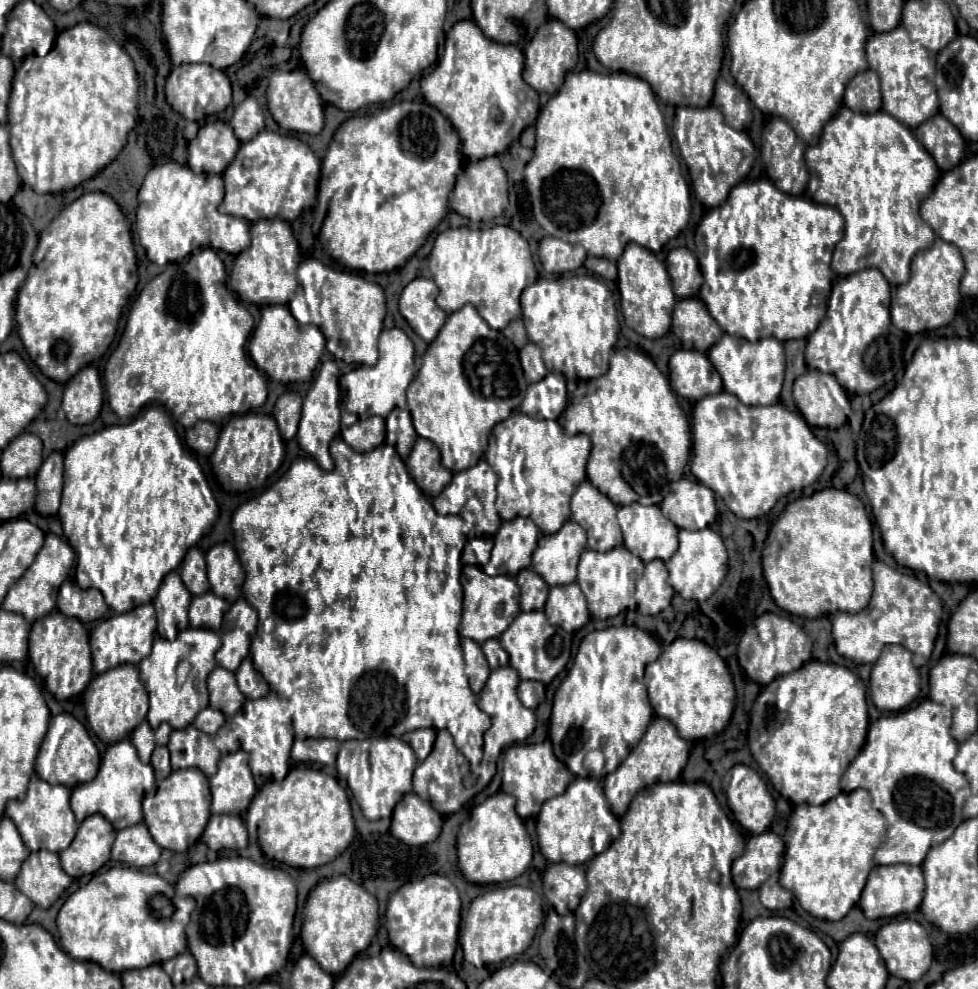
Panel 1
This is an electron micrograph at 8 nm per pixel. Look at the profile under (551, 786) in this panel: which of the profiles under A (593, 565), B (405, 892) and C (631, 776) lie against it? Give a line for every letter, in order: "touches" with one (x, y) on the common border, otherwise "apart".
A: apart
B: apart
C: apart

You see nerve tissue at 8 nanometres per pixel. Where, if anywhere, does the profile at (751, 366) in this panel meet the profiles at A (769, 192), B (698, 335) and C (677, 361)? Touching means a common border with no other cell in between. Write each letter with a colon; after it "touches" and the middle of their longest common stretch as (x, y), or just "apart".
A: touches (750, 340)
B: touches (716, 342)
C: touches (716, 369)

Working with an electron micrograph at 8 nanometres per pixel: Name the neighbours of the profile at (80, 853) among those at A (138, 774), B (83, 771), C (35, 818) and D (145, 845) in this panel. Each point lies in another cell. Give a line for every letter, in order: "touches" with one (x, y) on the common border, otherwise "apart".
A: touches (103, 816)
B: apart
C: touches (72, 840)
D: touches (112, 844)

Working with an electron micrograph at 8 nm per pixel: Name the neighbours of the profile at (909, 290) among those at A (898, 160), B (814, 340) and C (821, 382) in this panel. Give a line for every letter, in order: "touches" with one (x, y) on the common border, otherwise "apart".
A: touches (911, 261)
B: touches (890, 305)
C: apart

